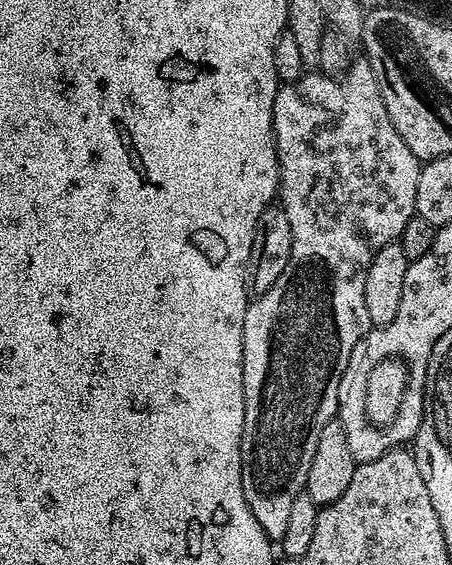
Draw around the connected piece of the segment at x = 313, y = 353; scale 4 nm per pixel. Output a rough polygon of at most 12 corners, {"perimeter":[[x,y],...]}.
{"perimeter":[[366,59],[273,99],[289,263],[248,304],[241,487],[282,542],[421,162]]}

